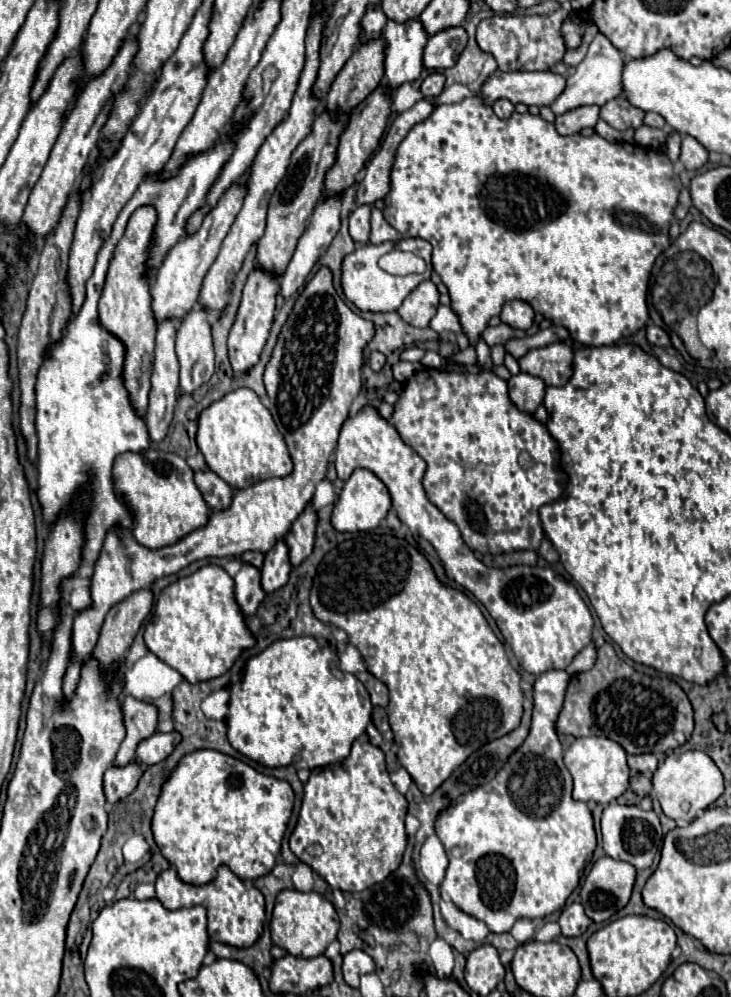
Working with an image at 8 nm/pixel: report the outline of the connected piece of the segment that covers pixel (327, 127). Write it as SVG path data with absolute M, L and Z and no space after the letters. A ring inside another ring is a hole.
M322 111L318 115L318 119L316 119L316 125L312 127L312 133L292 153L290 167L288 167L284 179L280 181L280 185L276 187L272 199L270 199L266 233L258 241L256 269L272 273L274 277L282 277L282 273L286 271L286 265L288 265L288 261L290 261L290 257L292 257L292 253L296 249L296 243L304 233L304 229L308 225L308 219L314 213L316 203L322 197L324 175L334 163L338 137L340 137L340 133L344 129L346 119L348 117L344 115L340 121L334 121L334 119L330 119L328 111Z

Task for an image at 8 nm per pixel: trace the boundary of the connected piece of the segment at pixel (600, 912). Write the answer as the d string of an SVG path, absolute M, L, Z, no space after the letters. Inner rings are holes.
M608 855L598 859L592 865L592 869L580 889L580 899L582 899L582 907L584 907L586 915L596 923L608 921L612 915L616 915L620 909L624 909L628 905L630 893L634 887L634 879L636 879L636 869L630 863L612 859Z

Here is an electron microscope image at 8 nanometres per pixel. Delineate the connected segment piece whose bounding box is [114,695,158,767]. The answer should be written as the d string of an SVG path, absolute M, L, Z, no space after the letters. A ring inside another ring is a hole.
M120 695L120 707L126 725L126 737L116 753L114 767L124 767L132 763L136 747L140 745L140 741L156 733L156 723L158 723L156 707L144 701L136 701L132 695Z

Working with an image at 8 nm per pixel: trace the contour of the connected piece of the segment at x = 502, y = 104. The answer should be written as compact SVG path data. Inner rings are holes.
M496 101L496 105L492 105L492 109L500 119L508 119L514 113L514 105L510 101Z

